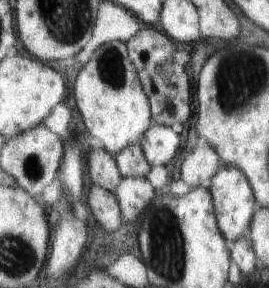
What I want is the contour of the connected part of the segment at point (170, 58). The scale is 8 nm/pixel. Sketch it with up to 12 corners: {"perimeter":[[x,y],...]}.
{"perimeter":[[143,26],[130,56],[154,122],[186,132],[194,116],[192,78],[176,44]]}

